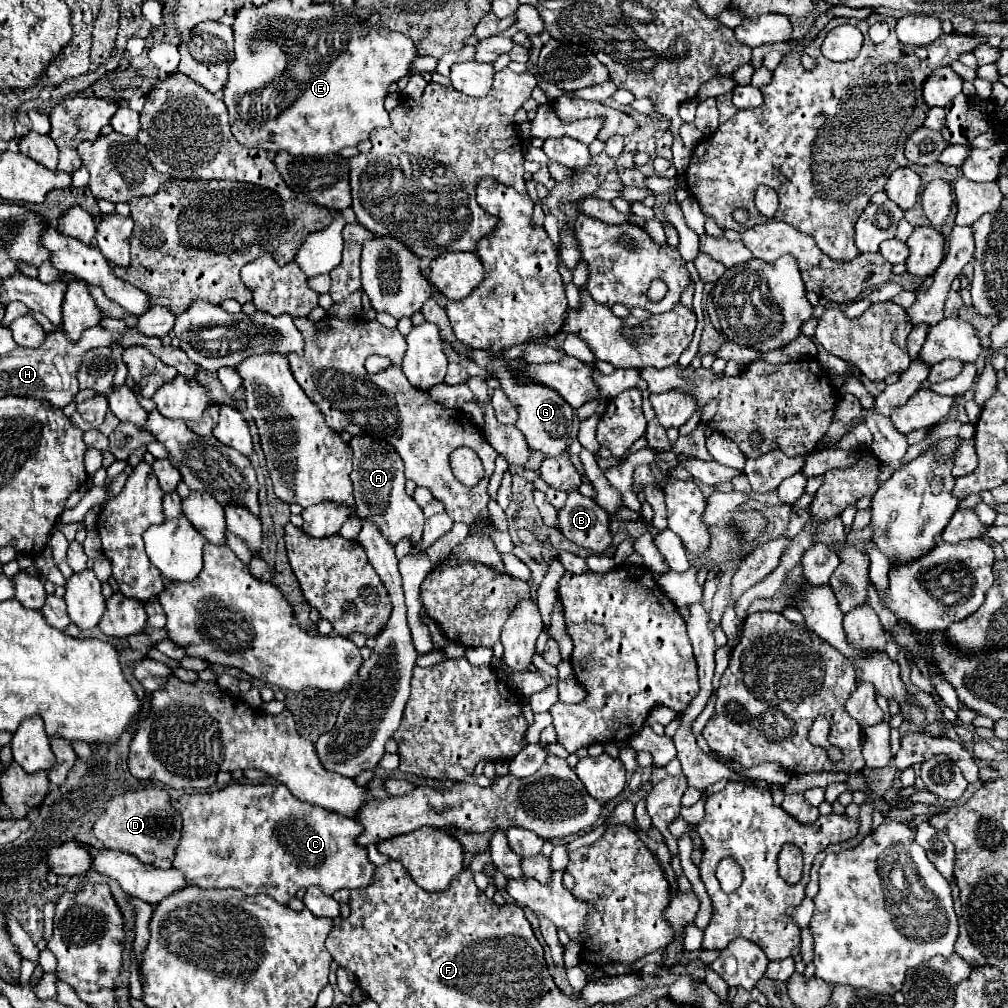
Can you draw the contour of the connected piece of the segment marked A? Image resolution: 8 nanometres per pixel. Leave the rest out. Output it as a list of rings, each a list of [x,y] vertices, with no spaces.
[[[368,435],[352,437],[350,447],[354,451],[354,469],[352,469],[350,479],[354,483],[358,515],[378,525],[392,545],[396,545],[404,537],[410,537],[412,543],[416,545],[422,537],[426,517],[422,513],[422,507],[418,507],[416,501],[410,495],[406,495],[404,463],[400,455],[390,445],[386,445],[382,439],[368,437]]]

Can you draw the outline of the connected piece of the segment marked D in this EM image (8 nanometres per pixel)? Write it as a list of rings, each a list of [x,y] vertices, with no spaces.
[[[144,787],[116,795],[106,803],[106,811],[94,823],[94,835],[104,841],[106,849],[124,851],[136,855],[142,863],[152,863],[154,859],[174,857],[182,831],[182,819],[164,787]]]

